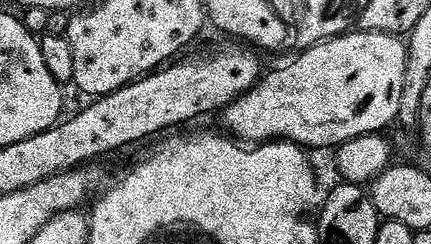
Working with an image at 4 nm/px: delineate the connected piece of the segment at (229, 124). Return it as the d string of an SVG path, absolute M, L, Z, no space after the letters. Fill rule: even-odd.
M359 29L353 31L353 35L345 33L336 39L327 39L325 43L301 50L300 56L293 63L288 63L285 67L270 72L269 75L267 72L245 95L224 108L223 130L231 138L248 145L287 141L305 149L311 147L335 149L354 137L387 132L387 127L391 123L395 124L400 118L408 60L405 40L399 35Z

